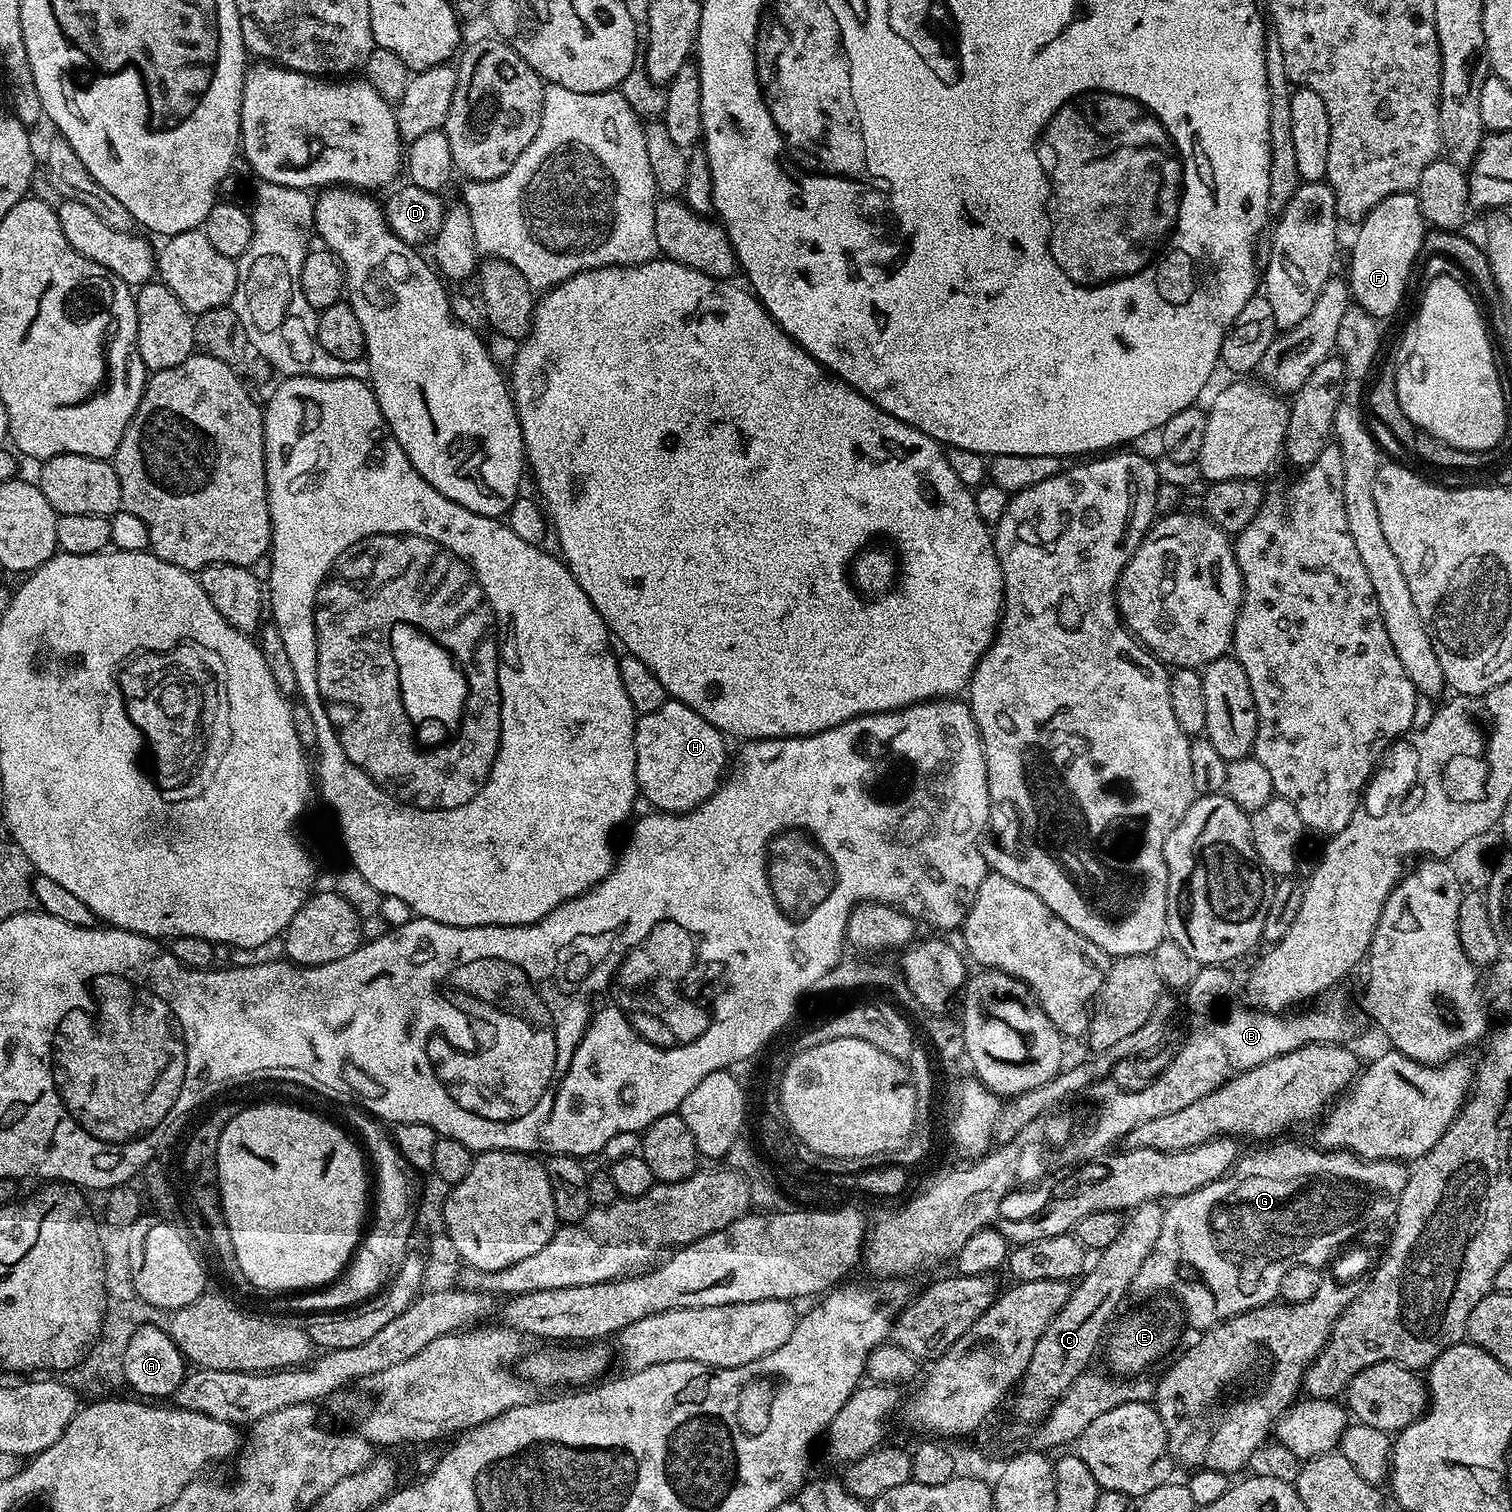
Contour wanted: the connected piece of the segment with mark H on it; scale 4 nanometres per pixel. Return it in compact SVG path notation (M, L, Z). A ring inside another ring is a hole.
M669 698L664 705L658 710L654 710L650 714L645 716L640 716L636 722L636 733L634 734L634 754L636 755L636 786L638 792L645 795L652 803L653 809L659 810L661 812L690 812L694 808L699 808L702 802L706 802L711 798L713 794L716 793L716 789L720 787L721 780L724 779L726 775L726 769L730 764L730 752L728 756L728 748L724 745L724 740L726 741L725 733L721 732L719 728L715 728L710 722L706 722L706 718L702 718L702 714L698 714L690 706L686 706L682 702Z

